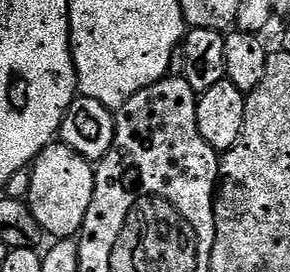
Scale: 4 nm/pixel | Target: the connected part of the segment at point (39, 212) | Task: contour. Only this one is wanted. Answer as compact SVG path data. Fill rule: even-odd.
M52 143L39 152L30 166L31 186L25 198L33 211L33 219L51 239L71 239L78 234L85 223L89 203L95 190L95 169L68 145Z

